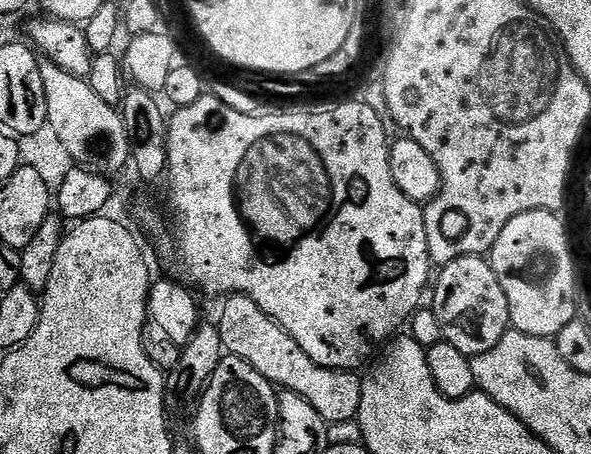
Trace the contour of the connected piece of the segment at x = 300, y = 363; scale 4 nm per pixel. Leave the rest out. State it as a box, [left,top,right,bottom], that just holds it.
[216,294,362,423]

